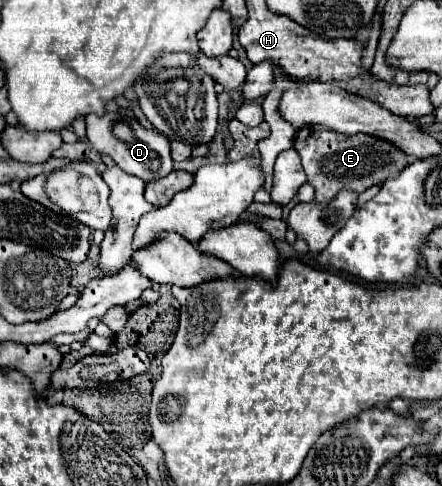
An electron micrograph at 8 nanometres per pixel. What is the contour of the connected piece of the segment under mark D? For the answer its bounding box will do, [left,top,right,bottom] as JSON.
[86,109,172,181]

